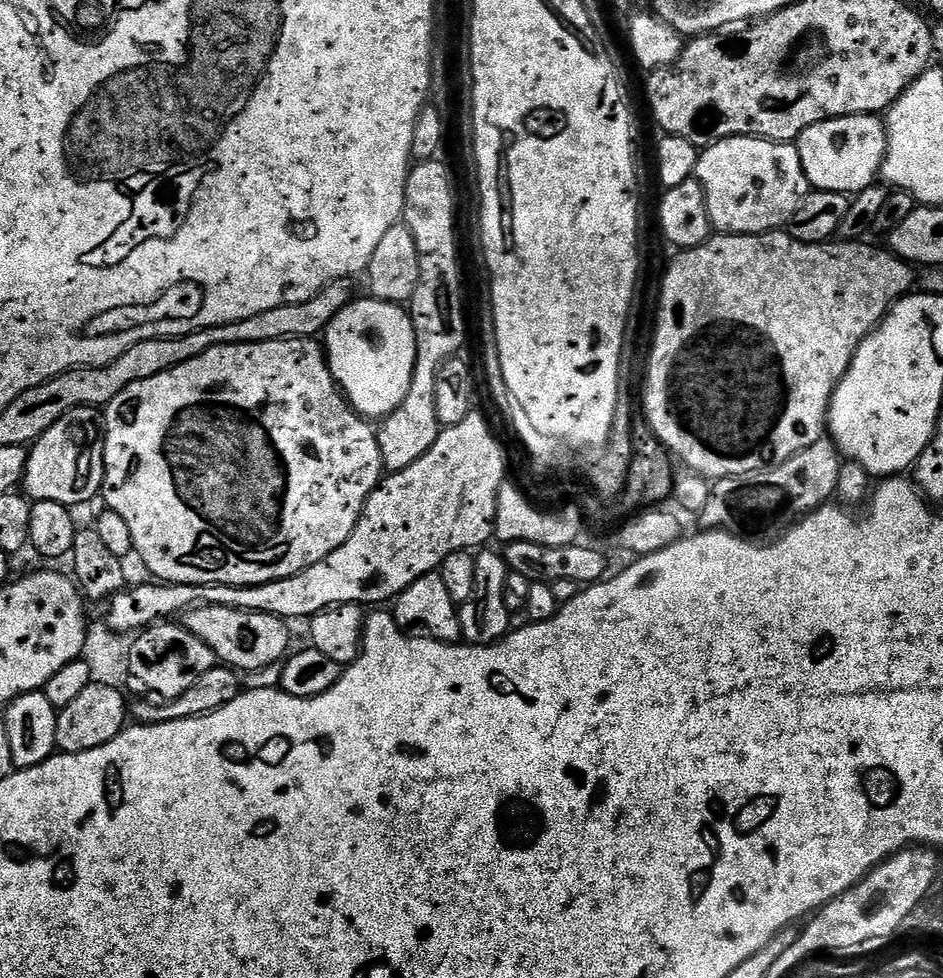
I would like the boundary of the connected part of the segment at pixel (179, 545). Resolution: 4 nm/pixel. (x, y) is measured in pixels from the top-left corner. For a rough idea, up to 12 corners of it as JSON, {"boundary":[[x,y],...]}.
{"boundary":[[315,339],[102,412],[103,507],[166,584],[297,576],[385,471]]}

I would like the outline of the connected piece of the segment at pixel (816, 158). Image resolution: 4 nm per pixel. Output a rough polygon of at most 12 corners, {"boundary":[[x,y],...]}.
{"boundary":[[879,115],[839,116],[798,137],[817,192],[877,183],[888,145]]}

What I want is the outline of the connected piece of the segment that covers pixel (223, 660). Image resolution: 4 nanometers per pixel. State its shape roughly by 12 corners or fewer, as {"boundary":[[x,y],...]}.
{"boundary":[[201,604],[182,626],[244,674],[279,664],[289,625],[268,612]]}

